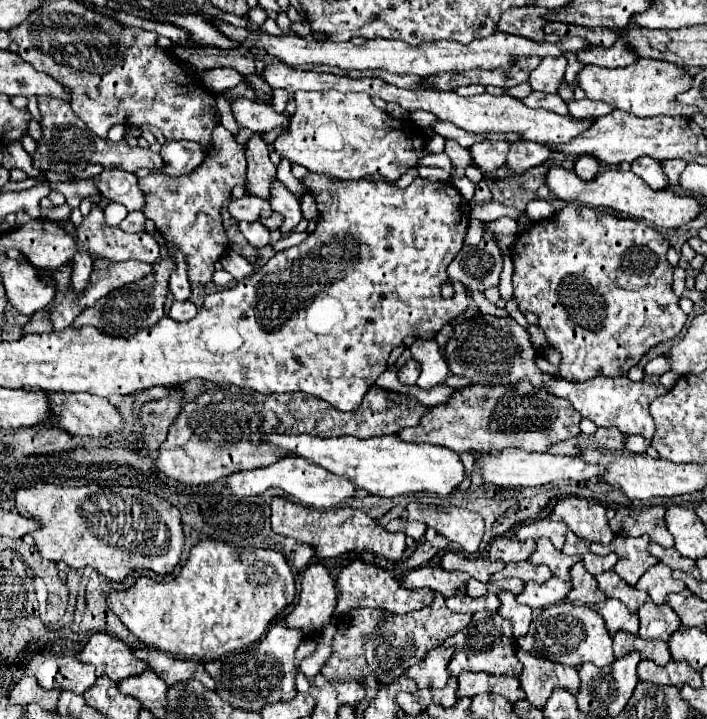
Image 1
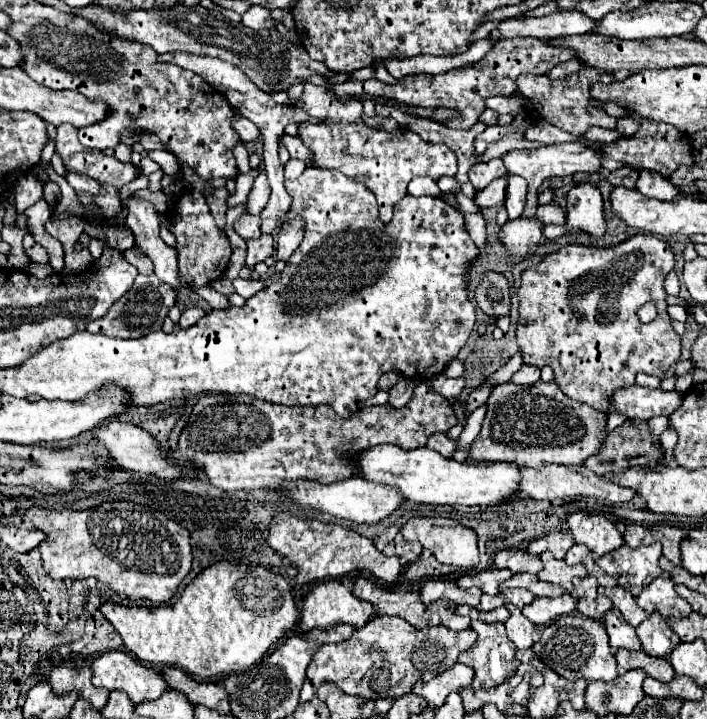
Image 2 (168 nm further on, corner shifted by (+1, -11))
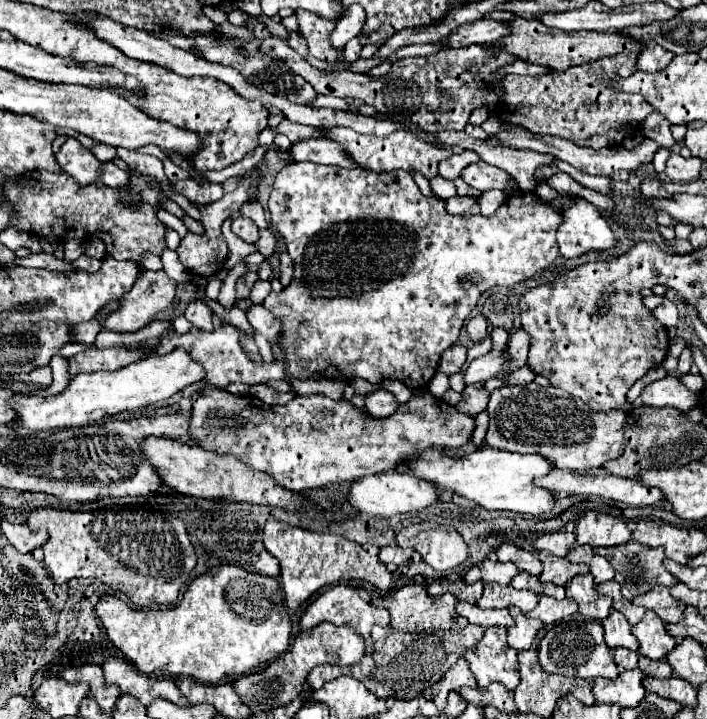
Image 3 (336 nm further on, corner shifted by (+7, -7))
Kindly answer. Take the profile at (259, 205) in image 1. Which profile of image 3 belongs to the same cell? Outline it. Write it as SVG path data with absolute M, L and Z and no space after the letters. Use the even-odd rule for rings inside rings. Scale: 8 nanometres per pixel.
M236 217L232 221L232 231L240 239L244 239L246 243L256 243L258 241L258 227L250 219L246 219L246 217Z

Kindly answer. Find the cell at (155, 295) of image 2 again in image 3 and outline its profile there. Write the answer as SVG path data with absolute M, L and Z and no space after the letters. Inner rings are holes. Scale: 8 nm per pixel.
M140 271L132 291L124 293L120 299L116 299L118 307L110 309L108 313L104 313L104 309L100 309L96 313L96 319L102 323L102 329L114 331L114 333L136 333L142 327L146 327L158 311L166 309L172 303L174 291L176 291L176 281L168 279L164 271L144 271L144 273Z

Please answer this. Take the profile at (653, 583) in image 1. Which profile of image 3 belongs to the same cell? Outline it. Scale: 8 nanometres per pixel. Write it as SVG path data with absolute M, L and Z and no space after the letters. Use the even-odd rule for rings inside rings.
M652 587L652 591L646 591L642 595L636 595L632 599L634 605L642 605L646 609L656 611L656 615L664 623L678 623L682 619L682 611L686 609L684 603L676 601L666 587Z

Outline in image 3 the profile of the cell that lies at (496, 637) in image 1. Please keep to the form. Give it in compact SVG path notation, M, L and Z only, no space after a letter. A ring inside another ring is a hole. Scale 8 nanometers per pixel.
M486 627L480 643L470 647L464 657L470 663L478 687L488 687L488 683L498 681L514 691L521 679L517 654L518 651L506 643L504 627Z

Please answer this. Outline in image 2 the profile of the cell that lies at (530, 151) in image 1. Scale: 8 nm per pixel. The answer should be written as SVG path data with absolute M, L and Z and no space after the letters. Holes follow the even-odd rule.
M506 175L502 179L496 179L488 187L484 187L484 191L476 191L474 203L480 209L484 209L484 207L500 207L504 203L504 195L506 195Z

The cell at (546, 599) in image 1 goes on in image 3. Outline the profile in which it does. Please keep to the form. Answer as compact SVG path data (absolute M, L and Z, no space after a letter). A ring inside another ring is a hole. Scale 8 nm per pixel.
M542 595L538 605L528 611L528 617L536 617L540 619L544 625L550 625L550 623L556 623L556 621L568 621L574 613L578 611L578 605L574 603L574 599L554 599L554 597L546 597Z

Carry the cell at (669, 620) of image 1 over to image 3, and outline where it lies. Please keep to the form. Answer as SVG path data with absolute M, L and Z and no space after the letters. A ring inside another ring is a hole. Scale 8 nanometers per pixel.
M646 611L642 621L632 627L632 633L640 641L638 653L648 659L662 659L676 647L676 641L672 639L672 635L666 633L662 619L654 611Z

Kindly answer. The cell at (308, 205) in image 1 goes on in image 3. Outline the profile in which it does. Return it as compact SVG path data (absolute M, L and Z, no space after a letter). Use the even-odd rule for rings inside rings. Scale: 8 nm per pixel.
M282 251L280 253L280 281L286 287L290 283L290 279L292 279L292 259L288 257L286 251Z

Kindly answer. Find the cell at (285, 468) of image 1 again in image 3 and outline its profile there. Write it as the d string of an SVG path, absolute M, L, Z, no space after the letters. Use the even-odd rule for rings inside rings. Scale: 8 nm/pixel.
M386 471L386 473L376 473L376 475L366 475L360 477L352 483L346 501L350 503L350 507L358 509L364 515L370 517L392 517L398 513L412 513L412 511L420 511L432 503L438 501L438 489L428 483L428 481L420 481L408 473L398 473L398 471Z

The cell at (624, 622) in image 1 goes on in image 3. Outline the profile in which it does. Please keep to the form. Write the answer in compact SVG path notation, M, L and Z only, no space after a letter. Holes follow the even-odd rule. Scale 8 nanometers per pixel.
M612 609L610 615L602 621L602 627L604 627L604 639L606 639L606 645L610 649L616 649L616 647L626 647L630 651L638 651L638 643L636 643L636 637L630 633L630 625L626 623L626 617Z

